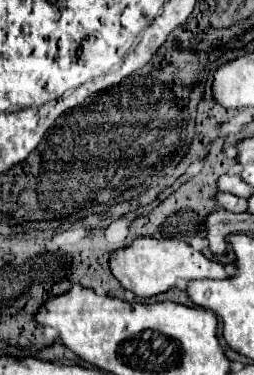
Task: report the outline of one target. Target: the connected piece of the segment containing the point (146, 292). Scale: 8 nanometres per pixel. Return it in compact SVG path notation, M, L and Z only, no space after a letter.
M137 237L131 245L111 251L109 255L109 269L115 279L137 297L151 297L175 287L177 279L191 281L191 279L225 279L227 273L223 265L217 261L207 259L203 253L195 251L193 247L185 245L179 239L155 239L155 237Z

